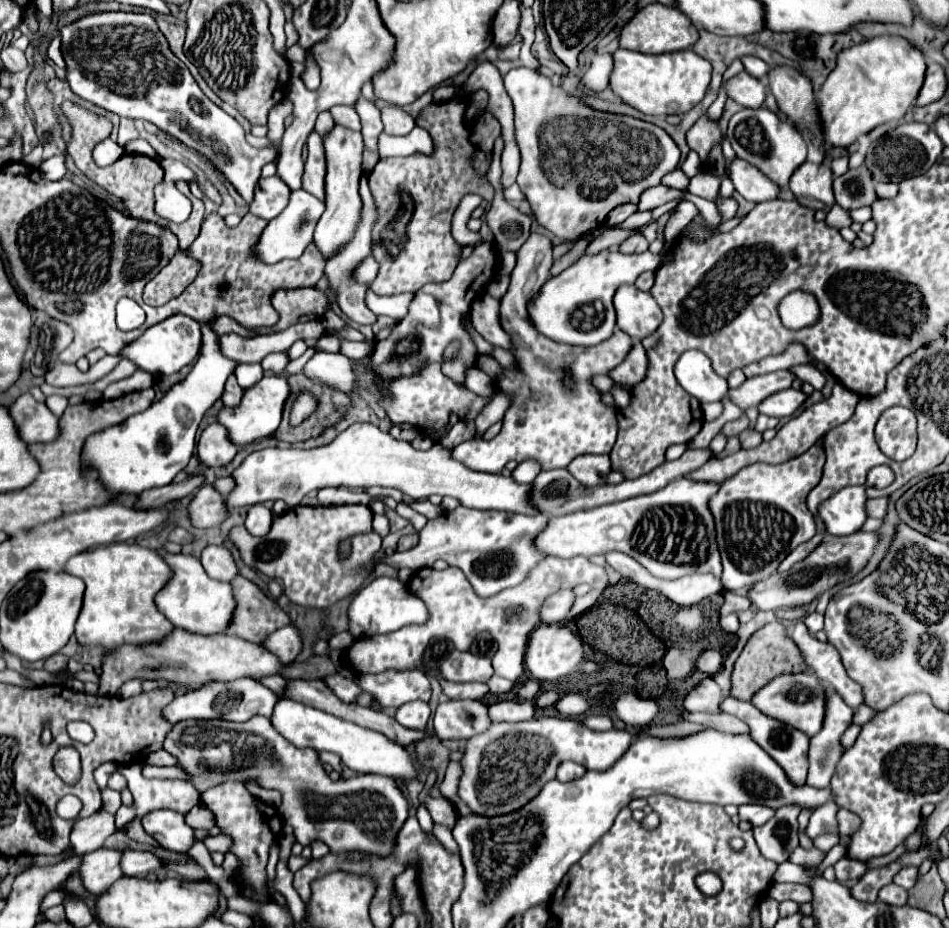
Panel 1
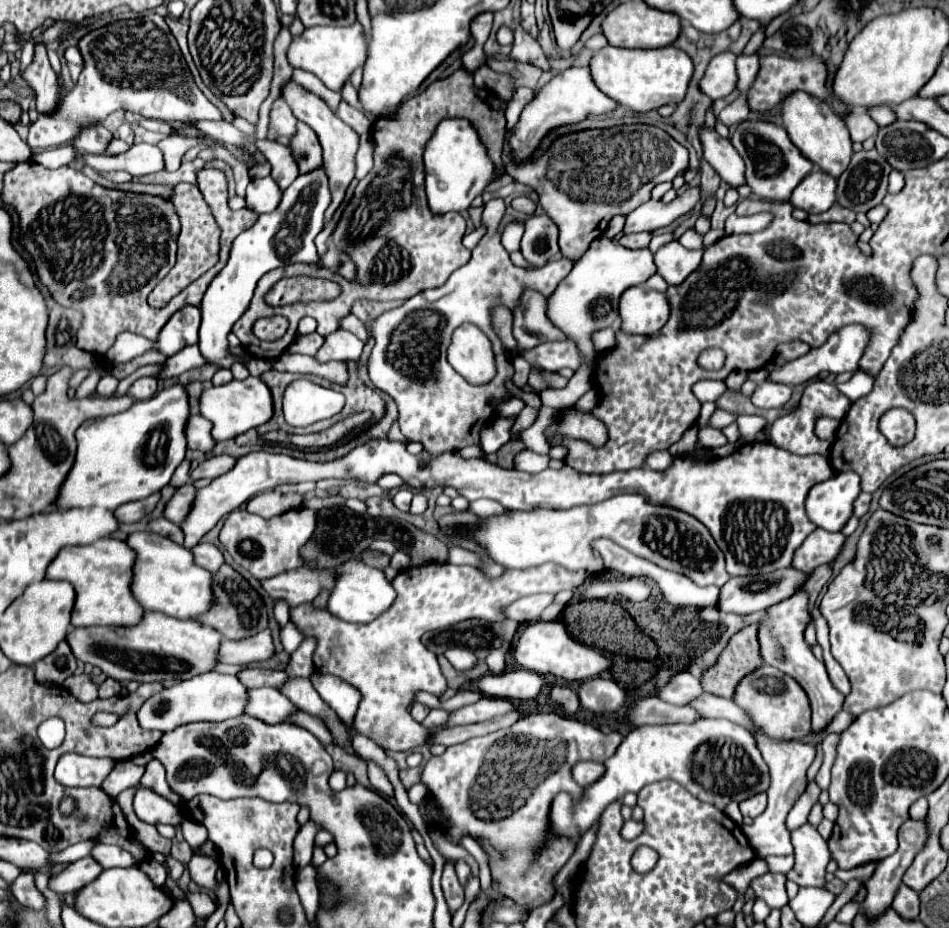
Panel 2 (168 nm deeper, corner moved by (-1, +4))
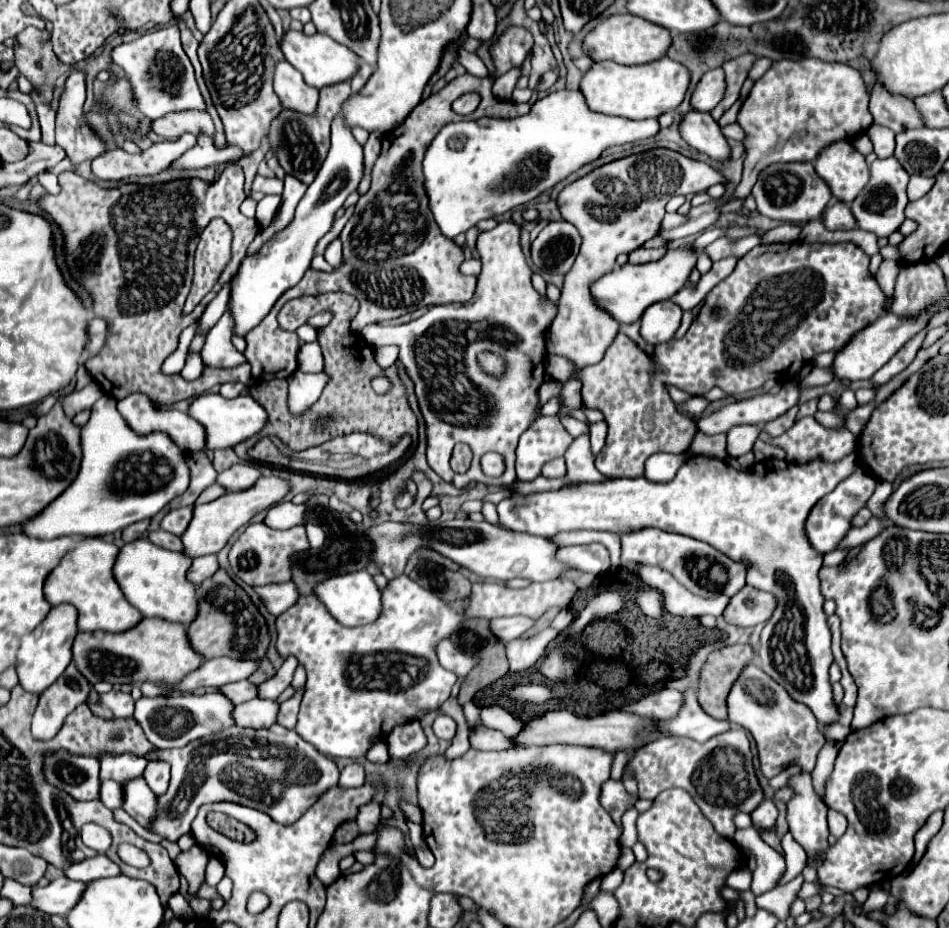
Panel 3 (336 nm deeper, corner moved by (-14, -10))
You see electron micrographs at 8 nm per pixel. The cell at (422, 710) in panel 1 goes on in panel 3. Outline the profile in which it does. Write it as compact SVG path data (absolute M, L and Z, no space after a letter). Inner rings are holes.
M438 715L436 721L434 721L434 725L432 725L432 729L434 729L434 735L436 735L438 739L452 741L454 735L456 735L456 723L454 723L454 719L448 717L448 715Z

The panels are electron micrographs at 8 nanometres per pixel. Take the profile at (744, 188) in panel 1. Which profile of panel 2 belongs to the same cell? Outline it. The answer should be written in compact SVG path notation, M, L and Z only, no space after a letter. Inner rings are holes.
M703 129L701 131L701 145L703 145L703 159L713 165L719 177L729 183L731 187L745 185L743 181L743 159L735 153L735 147L729 139L723 139L717 131Z

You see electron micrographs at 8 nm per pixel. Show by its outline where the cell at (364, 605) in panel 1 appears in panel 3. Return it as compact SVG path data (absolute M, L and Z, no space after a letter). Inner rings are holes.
M368 571L336 575L336 577L328 579L328 581L324 579L324 581L316 583L314 595L320 599L320 603L324 603L326 611L338 623L342 623L346 627L358 627L358 625L372 623L380 615L380 611L382 611L382 607L380 607L380 589L372 581L372 575Z

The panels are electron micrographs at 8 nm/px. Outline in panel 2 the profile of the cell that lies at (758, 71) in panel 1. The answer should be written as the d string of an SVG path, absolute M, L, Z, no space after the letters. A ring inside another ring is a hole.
M739 55L737 57L737 75L739 75L739 91L747 93L753 85L759 71L759 57L757 55Z

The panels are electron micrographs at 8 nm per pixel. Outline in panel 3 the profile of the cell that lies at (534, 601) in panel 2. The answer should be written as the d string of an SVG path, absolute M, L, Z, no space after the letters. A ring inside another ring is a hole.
M502 617L502 619L488 621L488 629L496 637L496 641L502 641L502 643L508 643L508 641L520 637L532 625L534 625L534 621L528 617Z

